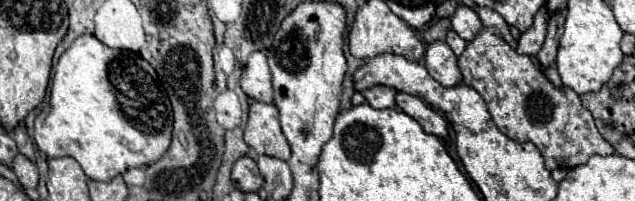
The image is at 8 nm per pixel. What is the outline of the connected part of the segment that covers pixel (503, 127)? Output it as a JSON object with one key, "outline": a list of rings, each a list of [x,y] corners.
{"outline":[[[483,30],[475,40],[467,42],[465,52],[459,56],[459,68],[463,84],[483,96],[495,126],[515,142],[533,142],[549,170],[572,168],[585,164],[593,154],[609,156],[615,152],[599,134],[591,112],[583,108],[571,88],[553,86],[529,56],[515,52],[503,38],[489,30]]]}

